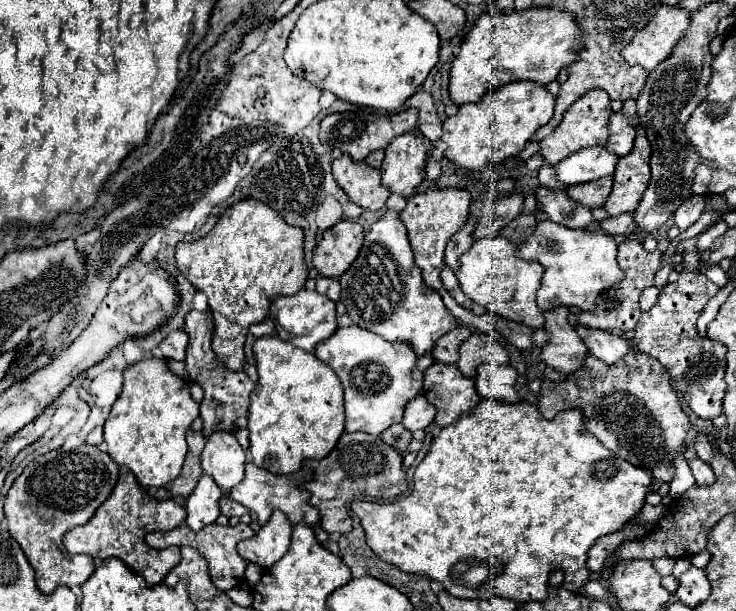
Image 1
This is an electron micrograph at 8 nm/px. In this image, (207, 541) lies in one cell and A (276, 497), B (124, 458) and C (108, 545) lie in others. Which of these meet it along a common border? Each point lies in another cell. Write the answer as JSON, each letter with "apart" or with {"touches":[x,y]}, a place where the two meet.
{"A":"apart","B":"apart","C":{"touches":[159,530]}}

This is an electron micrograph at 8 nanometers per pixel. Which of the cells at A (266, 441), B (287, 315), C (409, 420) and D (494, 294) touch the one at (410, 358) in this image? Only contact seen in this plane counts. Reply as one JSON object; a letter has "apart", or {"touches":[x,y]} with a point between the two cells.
{"A":{"touches":[340,382]},"B":{"touches":[325,339]},"C":{"touches":[406,405]},"D":"apart"}

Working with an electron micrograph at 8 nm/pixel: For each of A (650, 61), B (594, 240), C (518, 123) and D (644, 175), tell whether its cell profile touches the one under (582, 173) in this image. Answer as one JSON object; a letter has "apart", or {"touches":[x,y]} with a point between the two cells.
{"A":"apart","B":"apart","C":"apart","D":{"touches":[615,166]}}

